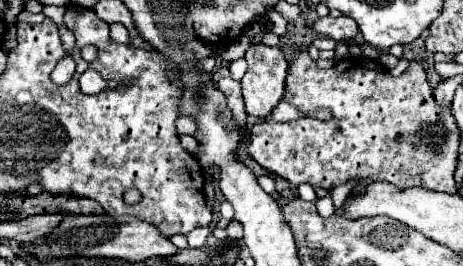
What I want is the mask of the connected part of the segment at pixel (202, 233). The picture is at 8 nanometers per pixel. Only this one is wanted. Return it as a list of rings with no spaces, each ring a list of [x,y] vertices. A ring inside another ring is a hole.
[[[200,227],[192,230],[187,235],[187,241],[190,248],[201,248],[205,243],[210,233],[208,227]]]

